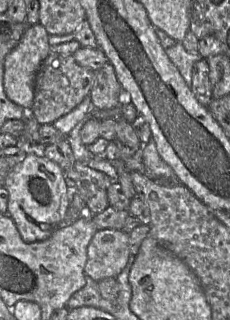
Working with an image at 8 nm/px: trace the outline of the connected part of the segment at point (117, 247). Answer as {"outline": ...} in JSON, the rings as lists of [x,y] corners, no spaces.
{"outline":[[[97,230],[87,248],[85,275],[97,282],[116,277],[131,255],[128,240],[129,234],[122,230]]]}

